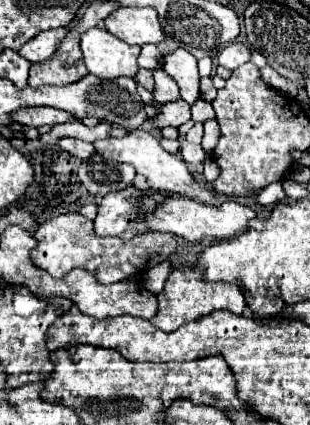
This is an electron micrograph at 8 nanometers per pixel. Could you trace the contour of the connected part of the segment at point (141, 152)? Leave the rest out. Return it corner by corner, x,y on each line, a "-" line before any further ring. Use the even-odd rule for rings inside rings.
134,129
134,131
128,131
122,139
112,139
112,137
106,137
102,141
94,141
94,147
96,151
106,157
106,159
112,159
112,161
122,161
122,163
130,163
136,167
136,173
138,175
144,175
148,181
150,181
150,187
156,189
156,191
170,191
170,193
178,193
182,197
190,197
202,205
214,205
218,207
220,205
220,199
214,191
210,191
208,187
200,185
192,173
188,171
186,163
178,157
178,155
170,155
168,151
162,149
160,141
156,139
154,133
150,131
144,131
144,129

